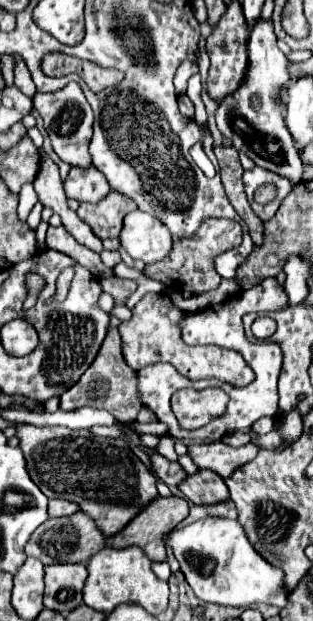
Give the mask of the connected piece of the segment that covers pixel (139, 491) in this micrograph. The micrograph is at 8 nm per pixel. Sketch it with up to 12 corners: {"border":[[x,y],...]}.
{"border":[[16,430],[32,482],[108,538],[158,498],[126,438]]}

